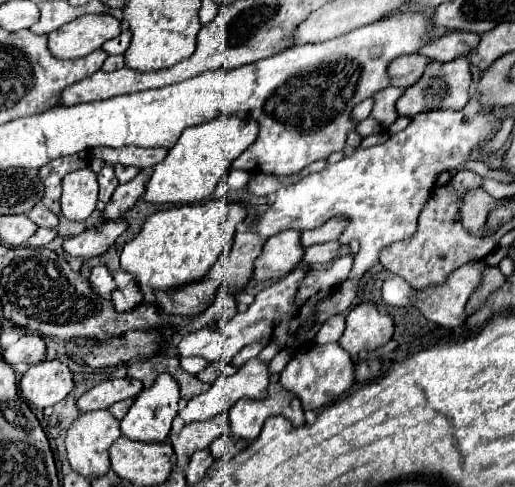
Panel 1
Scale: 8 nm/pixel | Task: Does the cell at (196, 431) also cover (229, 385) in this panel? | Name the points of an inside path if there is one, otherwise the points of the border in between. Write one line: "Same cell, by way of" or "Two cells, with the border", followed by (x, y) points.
Two cells, with the border (184, 425), (190, 422), (210, 420), (210, 418), (217, 417), (218, 414), (228, 412)

